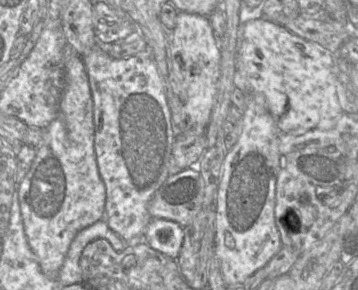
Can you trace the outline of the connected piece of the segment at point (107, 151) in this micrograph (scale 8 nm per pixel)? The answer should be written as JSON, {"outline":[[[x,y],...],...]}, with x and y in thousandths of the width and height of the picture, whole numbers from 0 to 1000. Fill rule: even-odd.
{"outline":[[[271,159],[226,197],[237,221],[260,341],[268,555],[296,648],[288,755],[338,824],[358,834],[380,814],[405,807],[422,762],[413,721],[427,672],[475,603],[497,593],[497,583],[486,583],[480,548],[486,448],[478,379],[427,197],[369,193],[318,203]]]}

